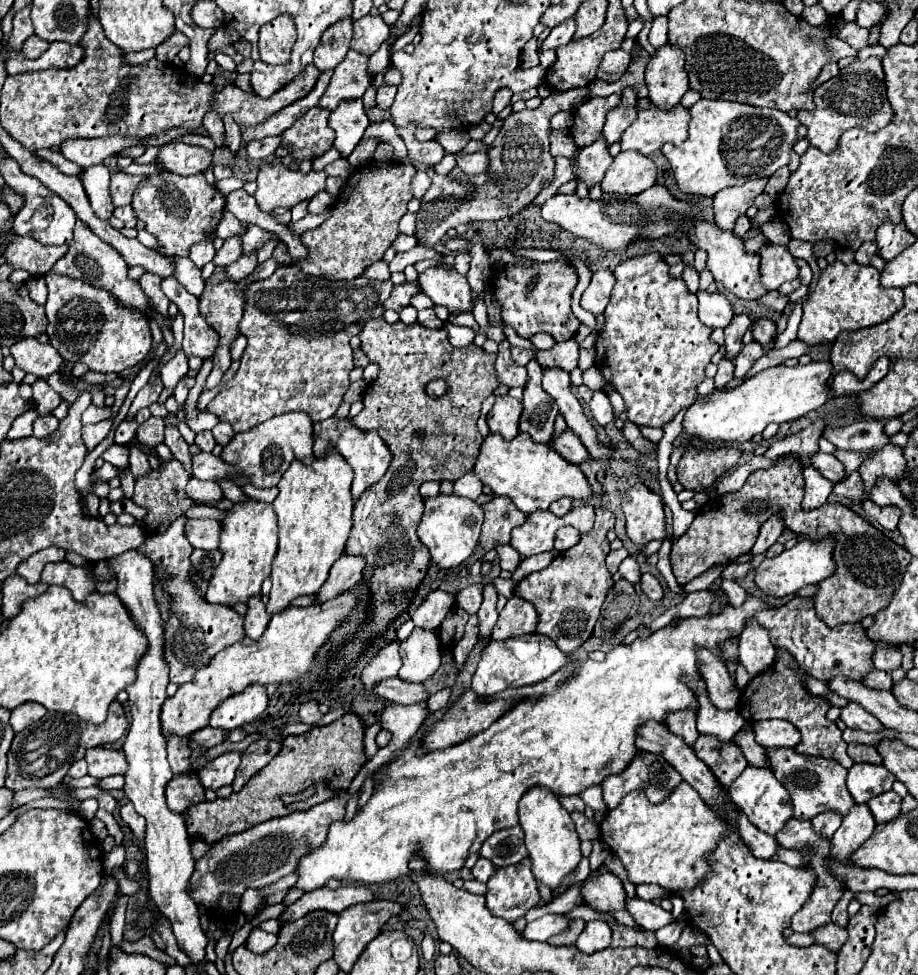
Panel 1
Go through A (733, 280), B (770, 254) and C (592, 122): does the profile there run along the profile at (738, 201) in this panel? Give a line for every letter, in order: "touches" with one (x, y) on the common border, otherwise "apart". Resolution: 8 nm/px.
A: touches (721, 229)
B: apart
C: apart

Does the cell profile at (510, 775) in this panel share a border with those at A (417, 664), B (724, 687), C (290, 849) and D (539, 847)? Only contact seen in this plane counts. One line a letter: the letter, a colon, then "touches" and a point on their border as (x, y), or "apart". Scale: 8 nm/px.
A: apart
B: touches (716, 658)
C: touches (317, 845)
D: touches (527, 791)

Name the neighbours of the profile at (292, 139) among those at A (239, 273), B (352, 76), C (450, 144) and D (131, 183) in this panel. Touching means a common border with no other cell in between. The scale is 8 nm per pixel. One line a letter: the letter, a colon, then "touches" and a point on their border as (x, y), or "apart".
A: apart
B: touches (324, 107)
C: apart
D: apart

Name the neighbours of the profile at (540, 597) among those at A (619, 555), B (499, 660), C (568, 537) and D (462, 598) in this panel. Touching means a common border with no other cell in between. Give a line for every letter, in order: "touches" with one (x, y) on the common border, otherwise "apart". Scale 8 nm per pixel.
A: touches (605, 563)
B: touches (553, 641)
C: touches (572, 546)
D: apart

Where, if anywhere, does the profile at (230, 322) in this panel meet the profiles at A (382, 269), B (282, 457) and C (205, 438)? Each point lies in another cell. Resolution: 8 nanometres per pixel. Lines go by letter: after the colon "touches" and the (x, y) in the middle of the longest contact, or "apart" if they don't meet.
A: apart
B: apart
C: apart

